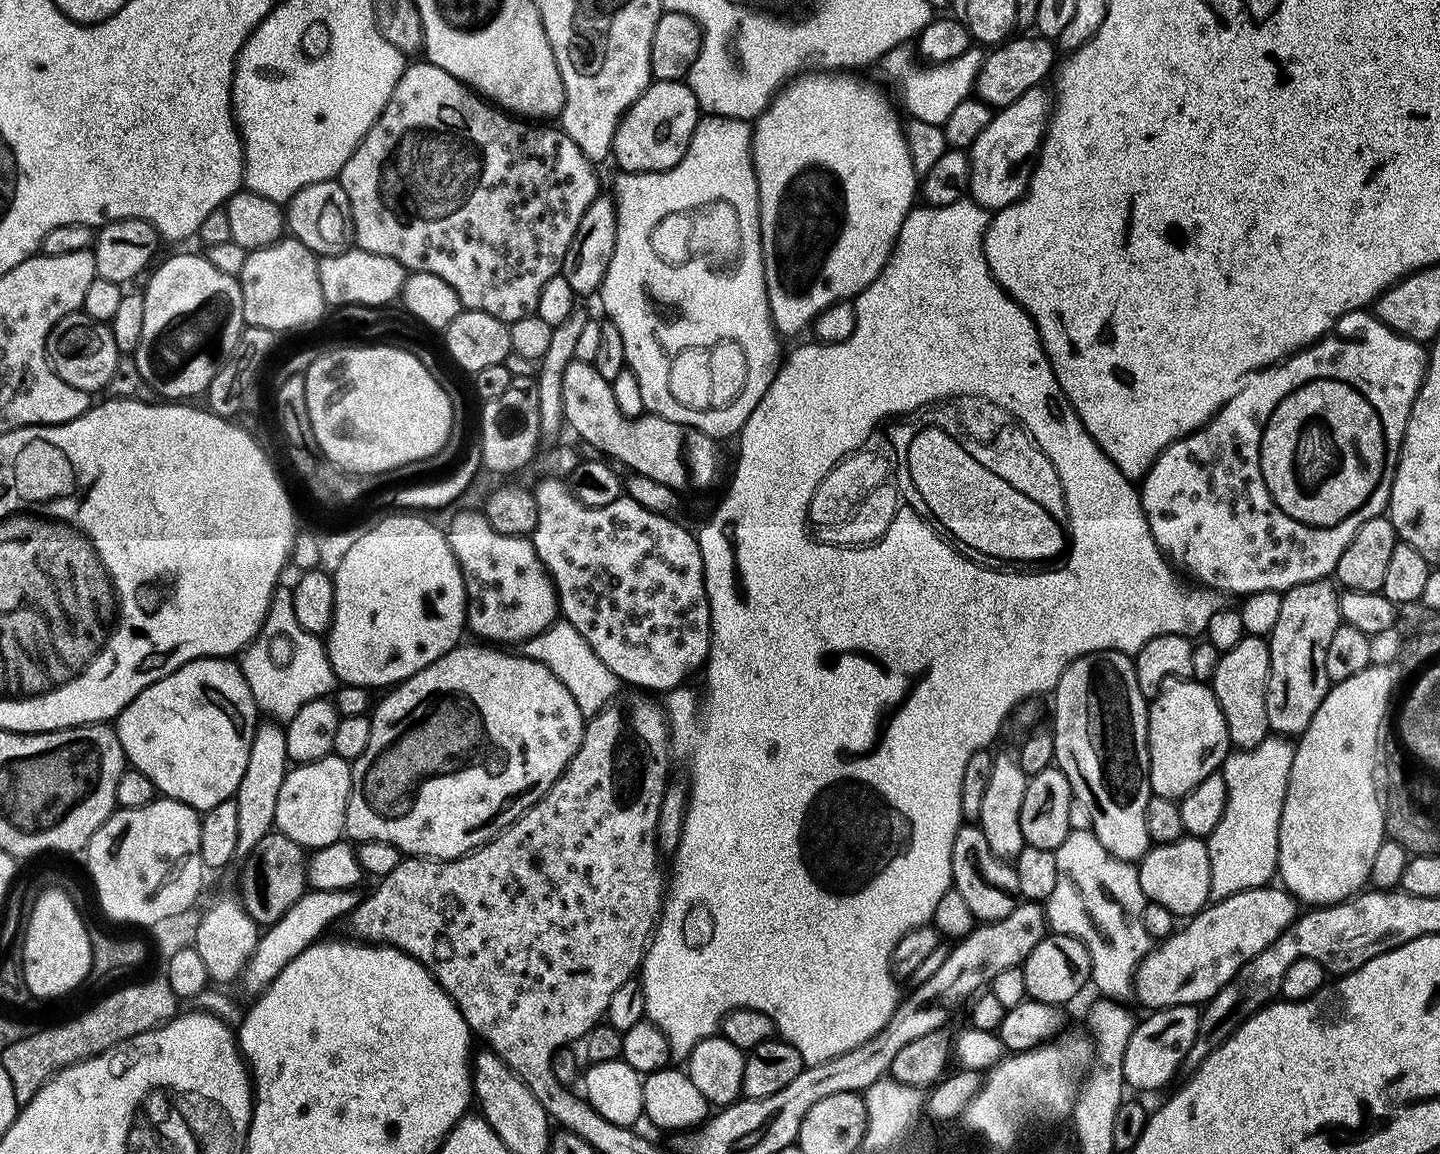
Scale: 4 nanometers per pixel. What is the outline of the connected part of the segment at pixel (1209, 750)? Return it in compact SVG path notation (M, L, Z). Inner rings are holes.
M1196 678L1167 680L1160 693L1151 697L1148 705L1148 749L1150 750L1150 786L1153 796L1165 796L1179 801L1202 778L1209 776L1223 765L1230 751L1226 718L1219 706L1219 700L1207 683L1199 684Z

